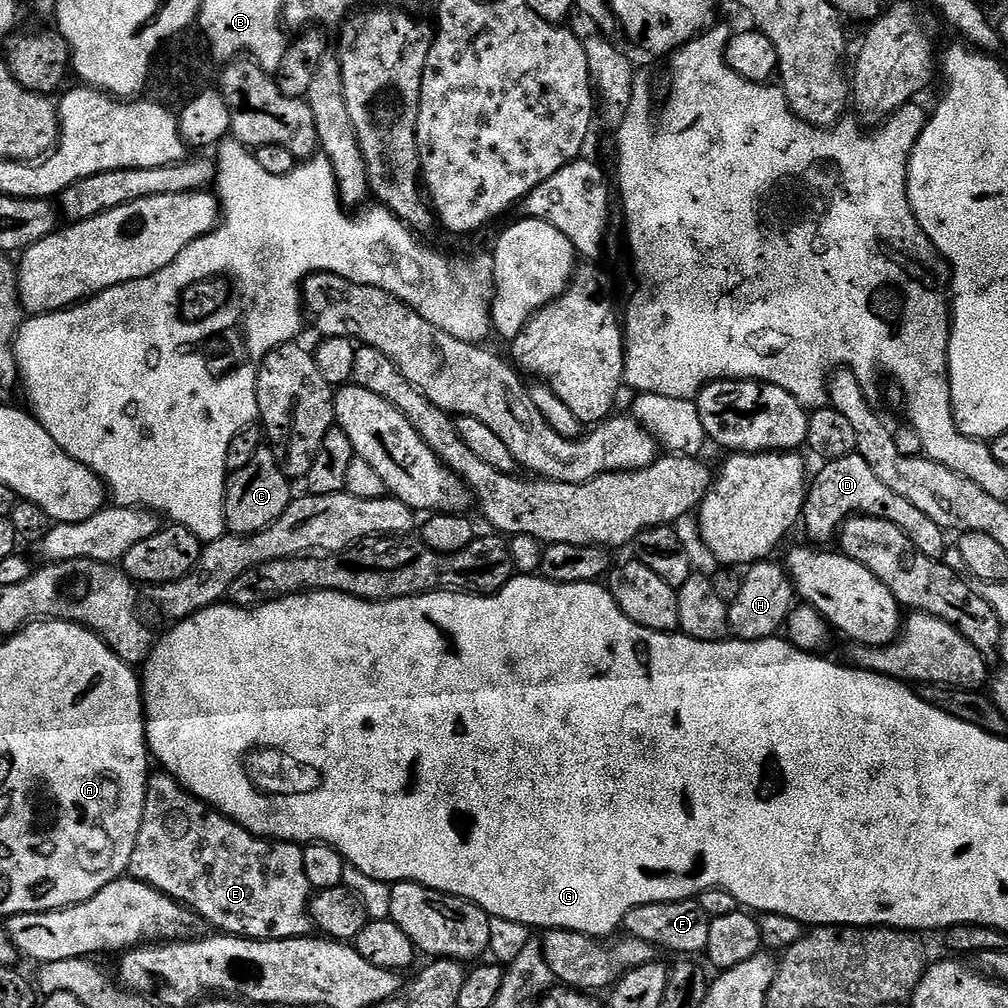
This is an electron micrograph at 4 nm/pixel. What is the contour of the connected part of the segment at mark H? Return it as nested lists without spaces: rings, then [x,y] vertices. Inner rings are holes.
[[[761,560],[743,573],[738,598],[728,605],[728,631],[737,640],[766,640],[785,627],[794,607],[794,589],[783,563]],[[793,600],[793,601],[792,601]]]

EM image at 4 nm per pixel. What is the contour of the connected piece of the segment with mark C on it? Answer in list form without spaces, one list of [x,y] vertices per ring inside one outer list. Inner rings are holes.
[[[265,446],[254,454],[253,460],[242,470],[231,473],[224,486],[224,526],[231,535],[249,536],[270,526],[291,506],[293,485],[278,466],[271,447]]]

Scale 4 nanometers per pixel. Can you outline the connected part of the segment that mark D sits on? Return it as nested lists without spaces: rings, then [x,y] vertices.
[[[859,454],[843,456],[837,460],[829,460],[823,465],[824,469],[816,476],[816,481],[809,483],[804,497],[804,511],[802,513],[802,529],[809,536],[811,543],[824,546],[828,539],[835,537],[846,520],[851,516],[873,516],[883,520],[893,520],[904,533],[914,541],[918,550],[928,556],[943,557],[945,529],[938,526],[938,522],[930,522],[922,510],[910,506],[906,498],[898,498],[890,486],[879,480],[878,474],[866,466],[866,458]]]

